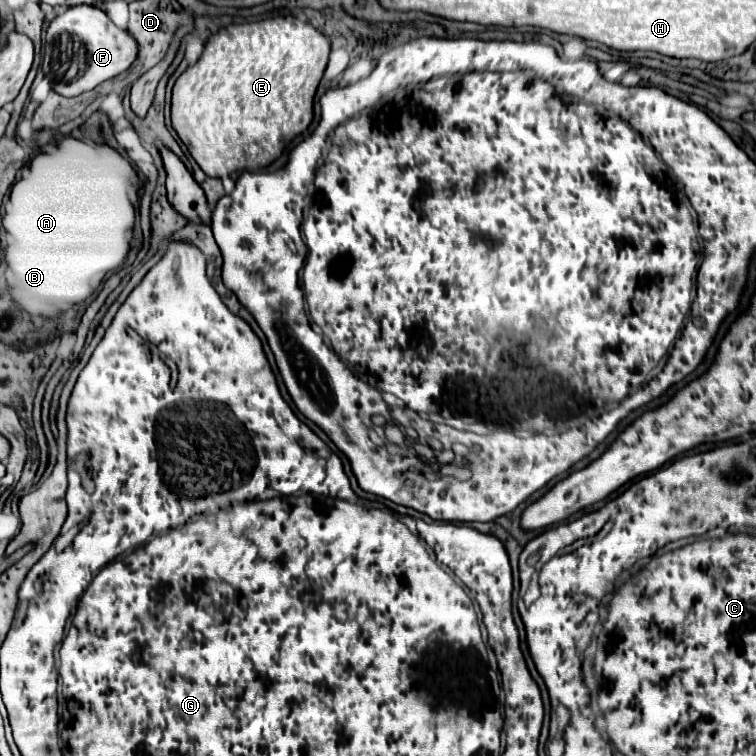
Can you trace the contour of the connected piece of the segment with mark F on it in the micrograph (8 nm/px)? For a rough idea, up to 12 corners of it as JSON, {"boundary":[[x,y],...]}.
{"boundary":[[70,6],[46,40],[50,82],[78,96],[128,70],[136,40],[96,6]]}

